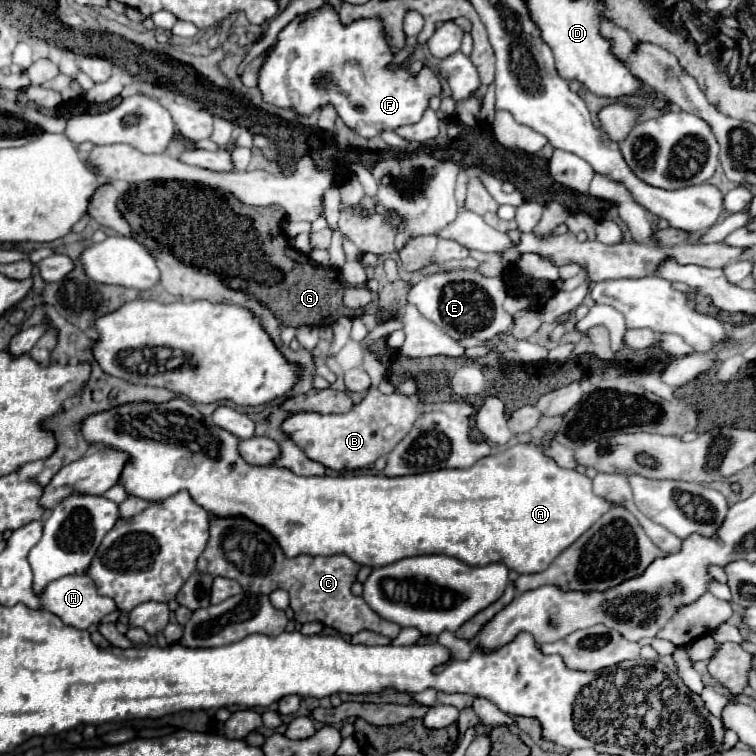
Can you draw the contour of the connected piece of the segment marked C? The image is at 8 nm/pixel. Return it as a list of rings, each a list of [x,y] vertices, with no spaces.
[[[214,516],[210,520],[210,540],[208,546],[204,548],[202,556],[198,558],[198,570],[210,576],[224,576],[224,578],[234,578],[246,592],[260,592],[260,594],[272,594],[274,590],[282,588],[290,594],[290,608],[294,610],[294,618],[300,624],[320,620],[326,626],[332,626],[340,634],[354,636],[360,630],[372,630],[378,634],[384,634],[388,638],[396,638],[400,632],[400,626],[394,622],[388,622],[380,618],[360,596],[354,596],[350,592],[350,586],[356,582],[356,574],[360,570],[360,564],[350,560],[344,554],[338,556],[296,556],[296,558],[286,558],[280,544],[276,538],[264,530],[262,526],[254,524],[246,516],[228,516],[228,518],[218,518]]]

